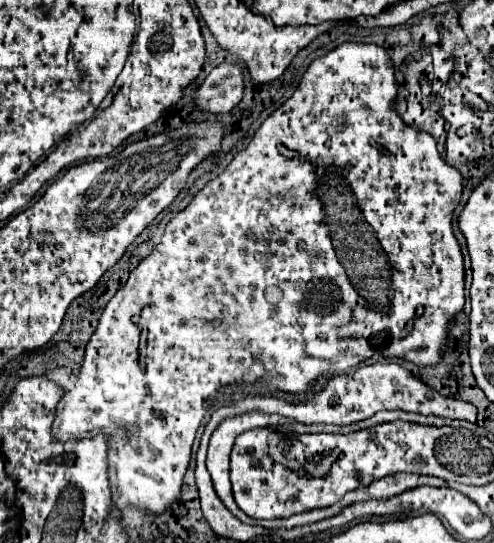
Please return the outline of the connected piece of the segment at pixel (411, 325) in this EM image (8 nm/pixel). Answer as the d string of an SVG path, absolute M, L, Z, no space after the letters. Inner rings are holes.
M344 42L332 52L316 58L304 72L292 98L288 98L278 110L274 110L256 130L250 144L232 158L226 170L214 180L210 180L198 194L194 194L190 204L168 222L160 244L156 244L150 256L146 256L134 268L128 282L106 304L98 328L86 346L84 362L80 366L74 390L66 398L60 424L55 429L56 440L62 443L97 434L109 436L108 477L115 506L123 506L126 501L130 506L146 510L150 516L160 516L174 502L180 500L182 476L188 468L192 442L206 414L206 406L212 406L218 390L230 382L238 384L240 380L250 380L262 382L264 386L270 384L270 388L286 394L306 394L316 384L320 374L348 372L356 364L388 362L400 358L420 368L426 368L436 366L442 360L448 346L450 322L458 312L462 312L466 302L464 258L460 252L460 244L452 232L452 212L462 198L462 174L440 158L436 150L436 140L430 134L420 128L408 126L400 118L396 110L396 96L398 80L394 76L394 64L386 48L378 44ZM218 318L222 320L220 326L214 324ZM140 348L144 348L146 358L150 358L150 368L140 368ZM136 402L140 402L140 408L136 408ZM135 427L136 430L144 430L144 434L148 434L148 442L140 442L141 439L136 437Z

